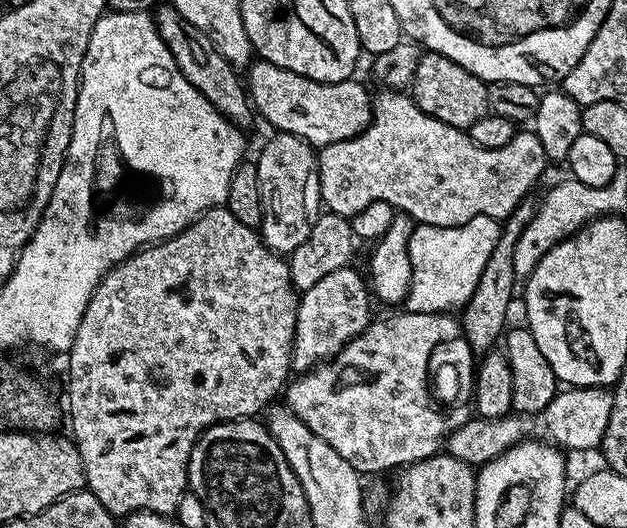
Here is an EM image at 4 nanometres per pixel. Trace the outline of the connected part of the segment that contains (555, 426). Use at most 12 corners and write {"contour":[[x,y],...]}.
{"contour":[[564,387],[540,413],[470,419],[447,456],[473,467],[520,441],[600,449],[610,393]]}

